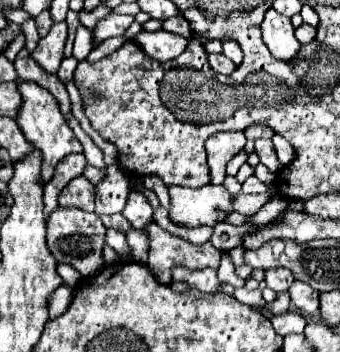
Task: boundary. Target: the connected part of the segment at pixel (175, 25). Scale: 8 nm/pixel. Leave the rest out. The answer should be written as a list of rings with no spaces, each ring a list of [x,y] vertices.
[[[182,16],[166,18],[166,20],[162,22],[162,28],[164,28],[164,30],[170,30],[170,32],[176,32],[176,34],[180,34],[180,36],[184,36],[184,38],[190,38],[190,26],[188,26],[188,22],[186,22]]]

